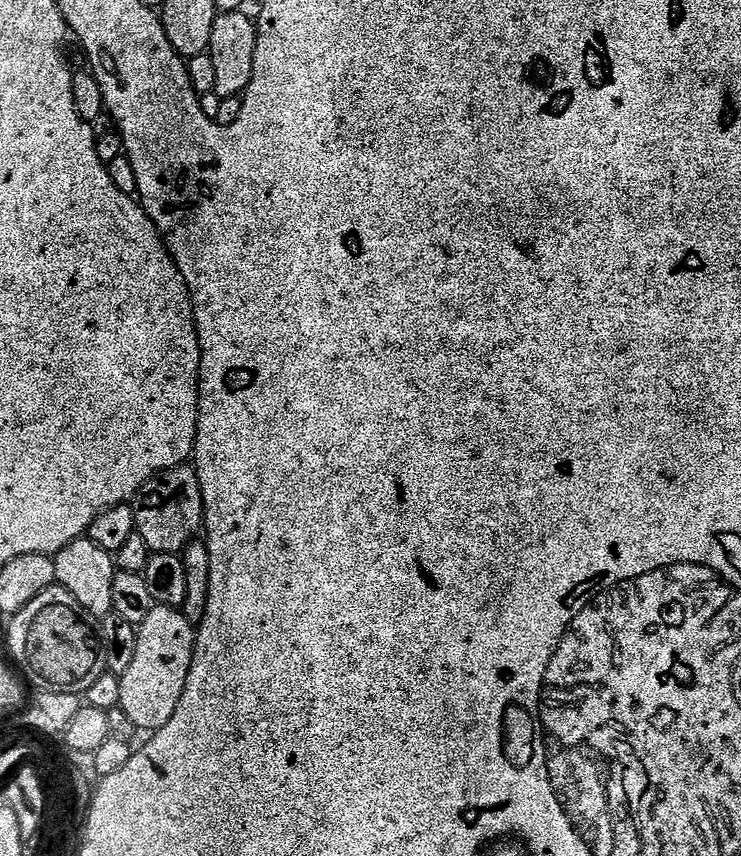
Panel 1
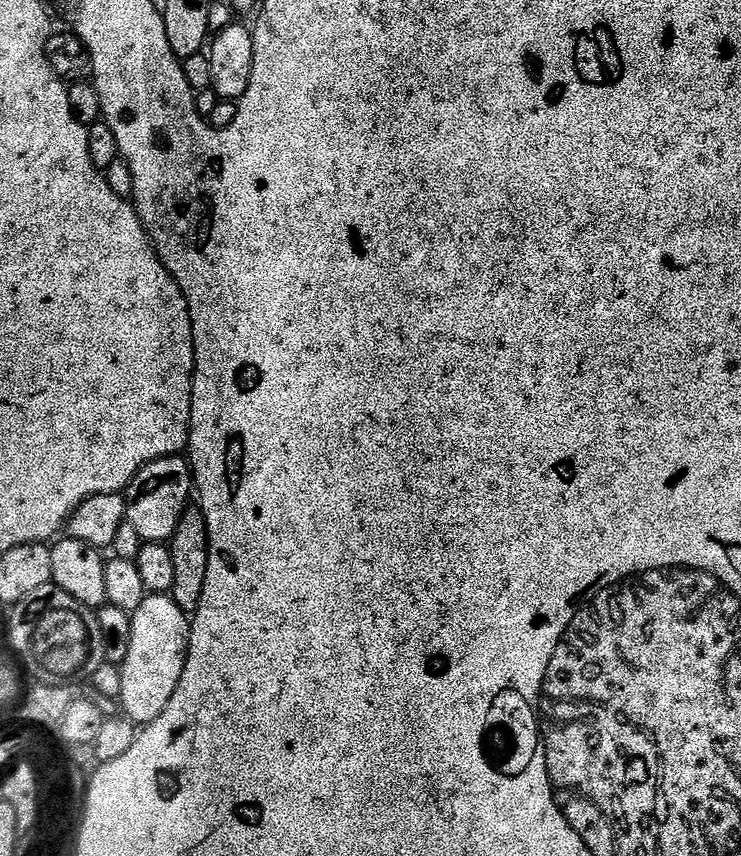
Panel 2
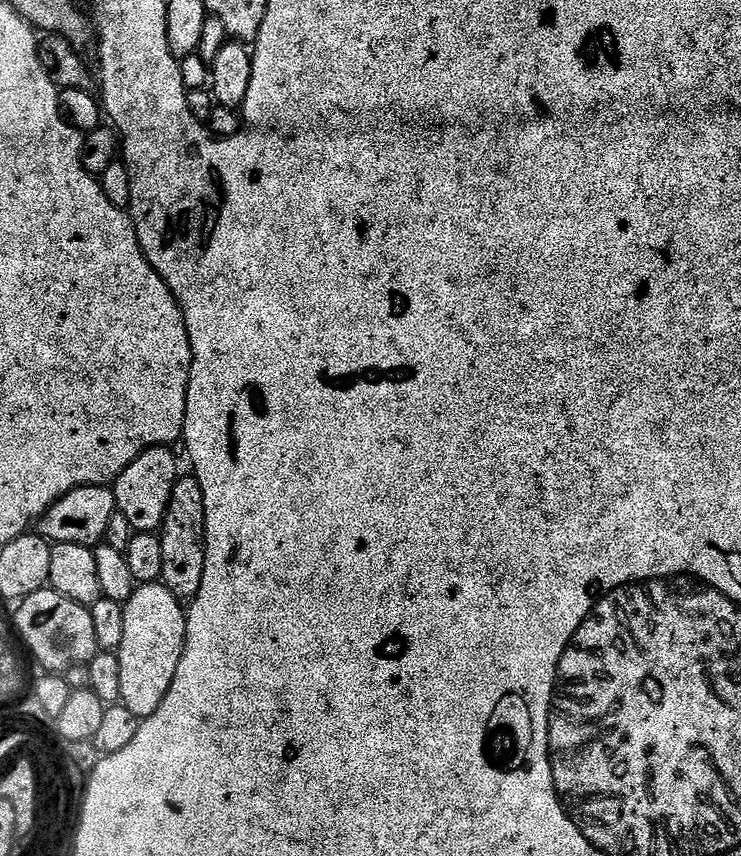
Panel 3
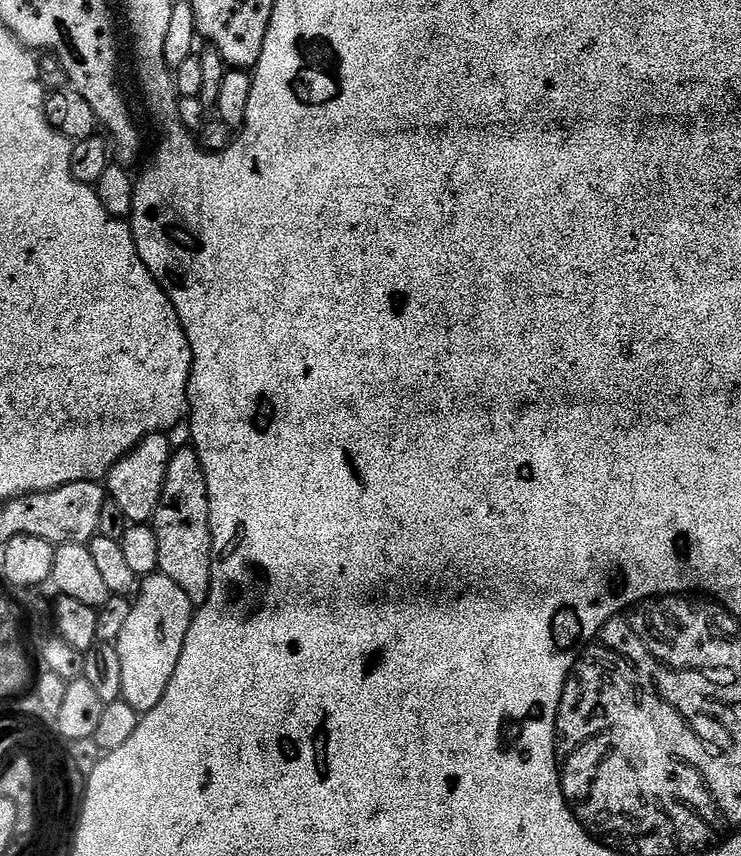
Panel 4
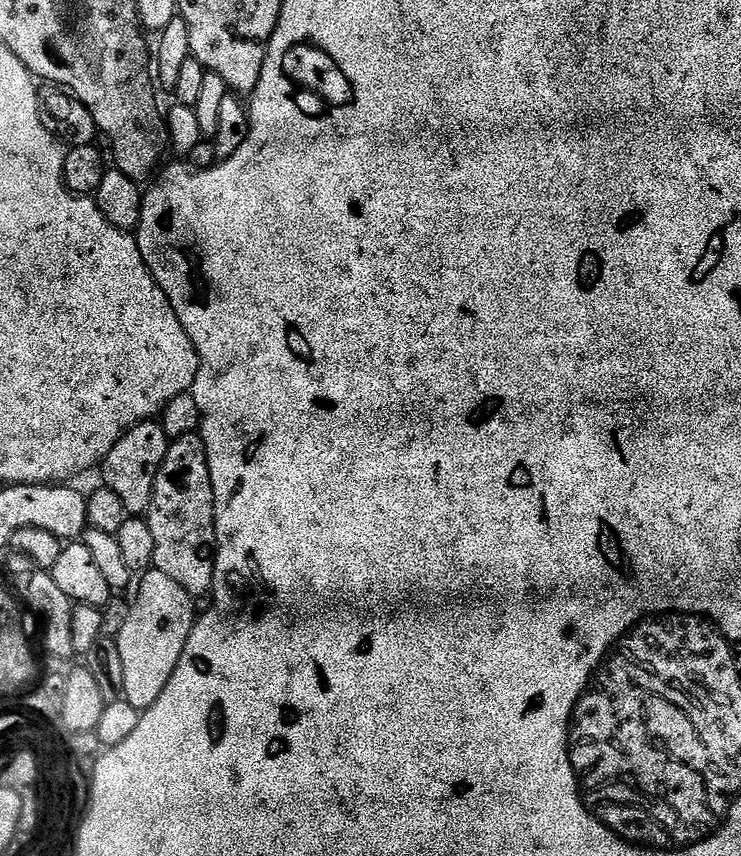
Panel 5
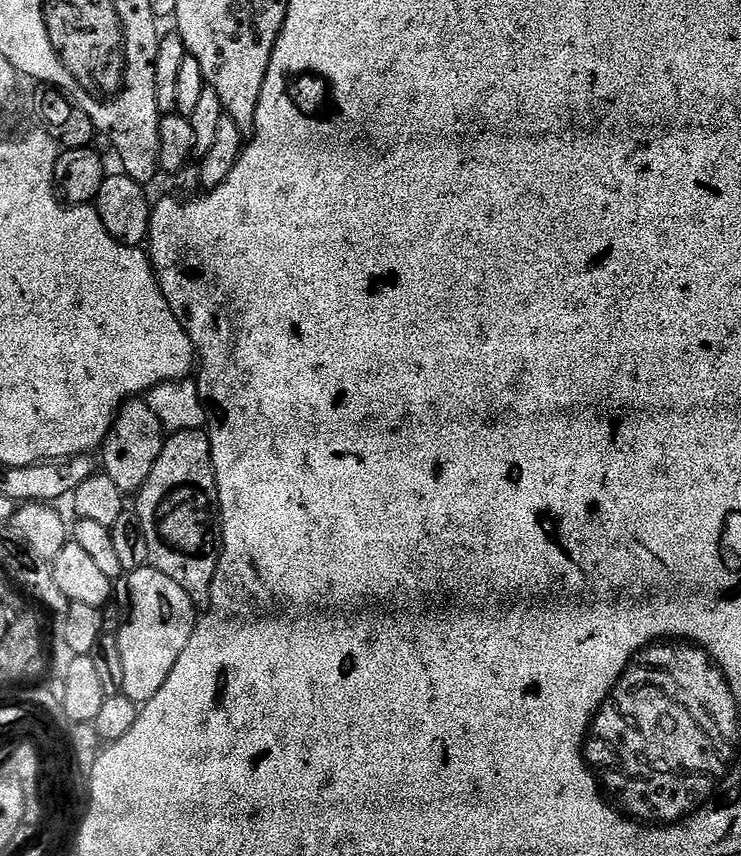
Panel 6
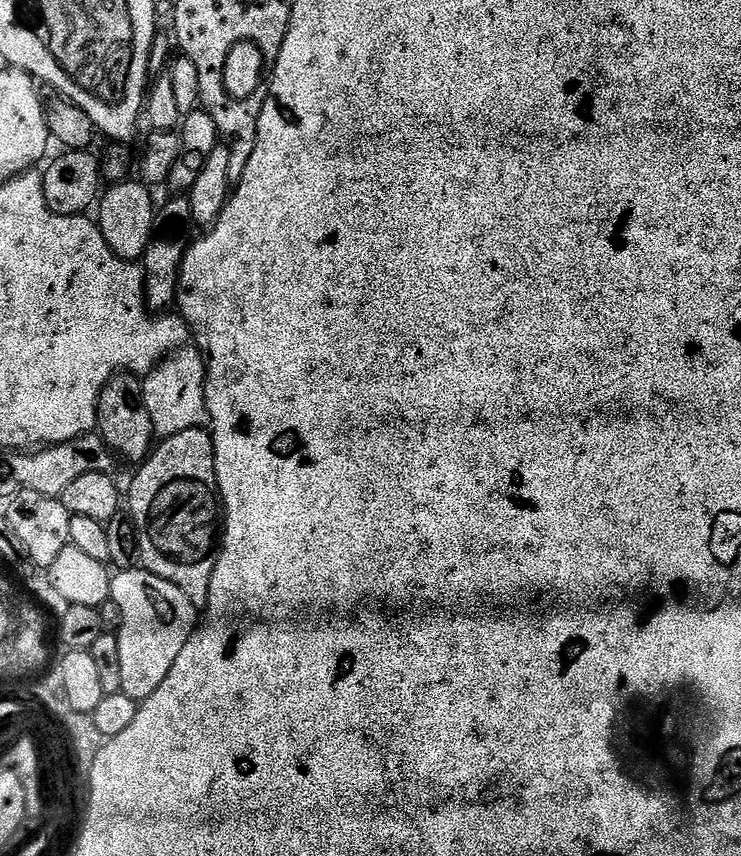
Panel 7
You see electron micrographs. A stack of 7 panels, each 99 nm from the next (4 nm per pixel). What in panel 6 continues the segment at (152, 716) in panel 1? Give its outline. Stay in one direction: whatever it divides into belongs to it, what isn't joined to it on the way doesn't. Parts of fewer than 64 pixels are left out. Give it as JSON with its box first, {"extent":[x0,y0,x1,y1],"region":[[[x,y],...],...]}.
{"extent":[118,567,194,706],"region":[[[154,567],[139,568],[127,577],[128,600],[132,605],[128,608],[128,621],[118,631],[120,653],[122,654],[122,695],[130,698],[138,706],[143,706],[162,690],[166,678],[170,678],[170,670],[174,670],[174,662],[182,658],[182,650],[186,650],[186,642],[190,642],[194,627],[194,605],[190,594],[174,582],[174,578],[166,578]]]}

